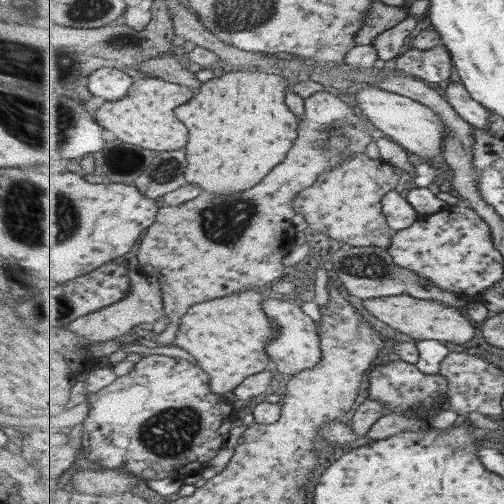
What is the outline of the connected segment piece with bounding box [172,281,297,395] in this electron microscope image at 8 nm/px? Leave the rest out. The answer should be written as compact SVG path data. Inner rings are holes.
M280 281L259 292L249 288L248 291L196 304L183 316L172 344L184 349L196 361L199 360L199 366L210 376L211 392L222 395L233 392L246 378L265 371L271 361L266 350L269 342L277 336L277 328L267 316L264 300L268 295L272 295L272 298L285 298L295 294L295 284Z

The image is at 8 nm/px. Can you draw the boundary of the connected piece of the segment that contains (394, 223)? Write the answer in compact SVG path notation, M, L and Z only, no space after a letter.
M395 190L389 191L383 197L382 203L387 222L396 231L409 228L417 218L421 218L404 193L395 192Z

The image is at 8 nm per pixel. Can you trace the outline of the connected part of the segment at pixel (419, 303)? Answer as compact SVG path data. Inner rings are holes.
M411 295L362 299L361 303L373 317L386 323L403 336L409 336L417 341L440 340L441 343L454 343L463 346L477 332L475 323L470 320L465 312L461 312L459 307L451 307L448 304L441 305Z

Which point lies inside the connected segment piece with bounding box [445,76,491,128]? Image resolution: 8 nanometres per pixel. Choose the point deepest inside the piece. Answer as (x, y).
(474, 112)

